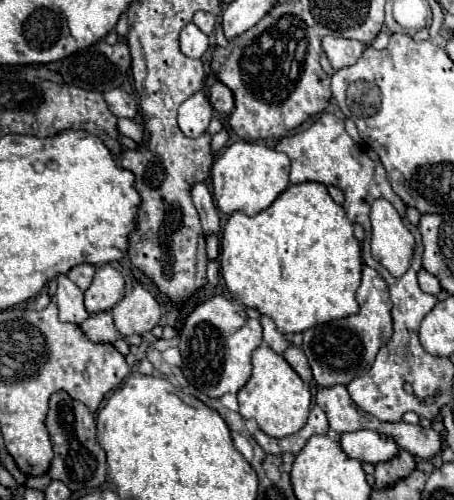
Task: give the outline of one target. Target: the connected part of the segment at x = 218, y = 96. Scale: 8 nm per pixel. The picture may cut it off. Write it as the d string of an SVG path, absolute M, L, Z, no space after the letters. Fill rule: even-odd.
M219 81L209 87L209 101L211 101L213 109L219 113L233 111L233 93L229 93L229 89L225 85L221 85Z

